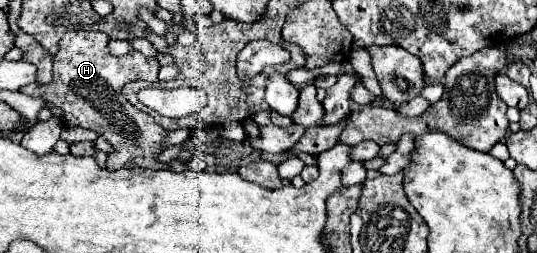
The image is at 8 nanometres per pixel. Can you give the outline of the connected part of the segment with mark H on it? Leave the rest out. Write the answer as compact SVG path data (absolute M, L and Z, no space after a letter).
M86 29L66 31L64 37L58 43L58 53L54 55L54 77L52 77L52 81L46 83L46 85L30 83L30 85L26 85L22 89L22 93L30 95L30 97L40 97L48 105L58 107L62 111L64 127L82 127L82 129L90 129L90 131L96 131L98 135L102 135L114 149L114 151L108 153L108 161L106 161L106 167L110 171L130 169L130 167L170 169L172 161L158 161L158 155L166 149L164 139L166 139L168 131L162 125L158 125L148 113L142 113L134 105L130 105L126 101L126 97L122 95L122 87L126 83L130 83L130 81L136 81L136 79L156 81L160 65L158 65L158 61L154 57L146 57L146 55L142 55L138 51L130 51L124 57L114 57L108 51L108 41L110 41L110 37L106 33L102 33L102 31L86 31Z

